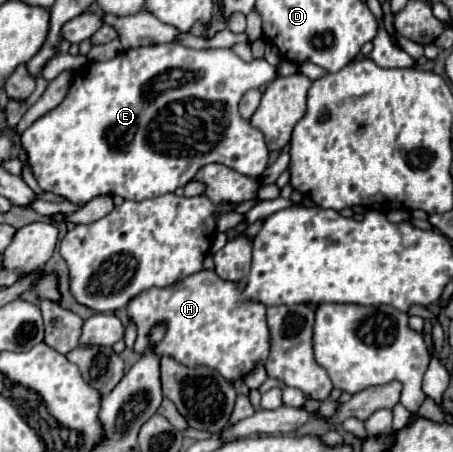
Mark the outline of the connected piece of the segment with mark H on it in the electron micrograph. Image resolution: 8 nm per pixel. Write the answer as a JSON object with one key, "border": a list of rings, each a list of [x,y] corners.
{"border":[[[203,269],[203,271],[199,271],[191,277],[185,277],[183,281],[179,281],[171,287],[163,287],[163,289],[153,287],[149,291],[139,293],[127,305],[129,317],[135,321],[137,331],[139,331],[133,349],[137,353],[143,353],[149,345],[147,333],[149,333],[151,325],[157,323],[157,321],[167,321],[169,331],[167,331],[165,339],[157,345],[159,355],[171,355],[175,361],[179,361],[187,367],[205,365],[205,367],[217,369],[227,381],[233,381],[237,377],[247,375],[257,363],[267,361],[267,355],[269,355],[269,327],[267,327],[267,321],[265,321],[265,307],[261,303],[243,303],[239,299],[243,287],[245,287],[245,283],[223,281],[215,275],[215,271],[205,271]]]}

